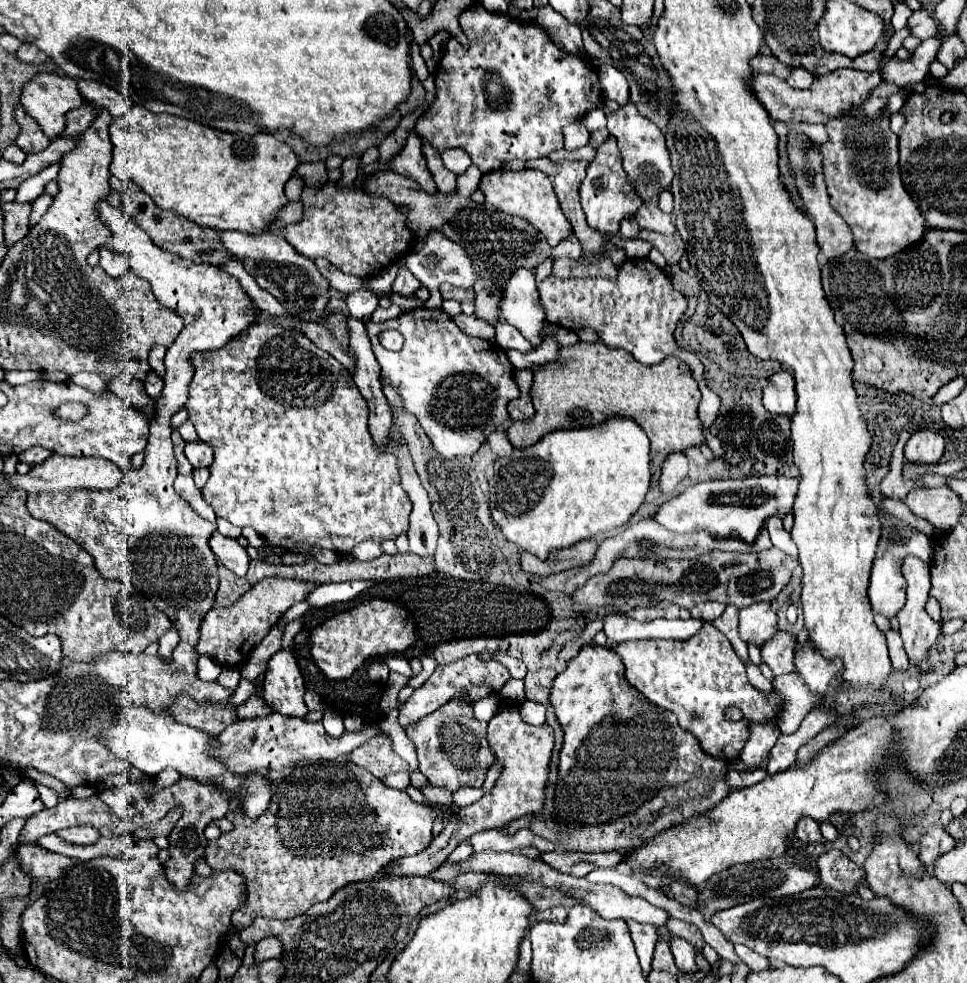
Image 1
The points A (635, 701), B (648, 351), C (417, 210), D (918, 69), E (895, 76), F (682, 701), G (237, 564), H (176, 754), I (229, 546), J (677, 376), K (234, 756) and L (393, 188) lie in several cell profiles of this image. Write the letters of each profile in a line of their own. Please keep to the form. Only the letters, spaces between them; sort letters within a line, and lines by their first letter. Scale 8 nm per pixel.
A
B
C L
D E
F
G I
H
J
K

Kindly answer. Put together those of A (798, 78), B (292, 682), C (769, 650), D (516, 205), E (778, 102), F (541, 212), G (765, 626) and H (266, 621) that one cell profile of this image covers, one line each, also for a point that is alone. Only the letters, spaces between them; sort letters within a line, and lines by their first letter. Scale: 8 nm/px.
A
B
C
D F
E
G
H

